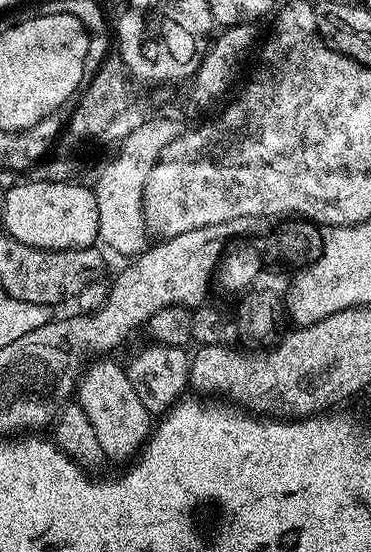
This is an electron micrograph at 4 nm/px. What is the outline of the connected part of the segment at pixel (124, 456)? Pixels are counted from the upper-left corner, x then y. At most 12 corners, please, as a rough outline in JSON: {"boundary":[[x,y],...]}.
{"boundary":[[111,359],[82,370],[75,399],[104,456],[126,462],[153,417],[126,368]]}

